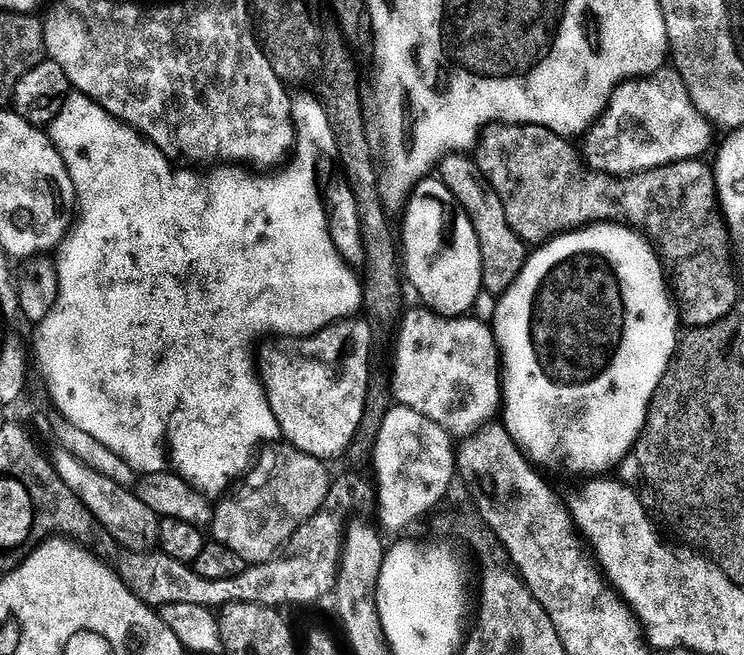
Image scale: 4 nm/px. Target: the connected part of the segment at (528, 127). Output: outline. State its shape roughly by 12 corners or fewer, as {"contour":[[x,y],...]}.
{"contour":[[493,122],[476,167],[525,245],[656,212],[656,176],[584,176],[571,139]]}

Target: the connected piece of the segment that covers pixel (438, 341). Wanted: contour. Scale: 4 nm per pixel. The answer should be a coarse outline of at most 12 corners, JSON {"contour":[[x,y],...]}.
{"contour":[[419,307],[391,394],[467,438],[502,406],[495,331]]}

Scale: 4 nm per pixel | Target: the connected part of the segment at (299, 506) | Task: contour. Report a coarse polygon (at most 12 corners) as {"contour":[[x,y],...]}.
{"contour":[[259,453],[211,539],[264,563],[325,507],[329,465]]}

